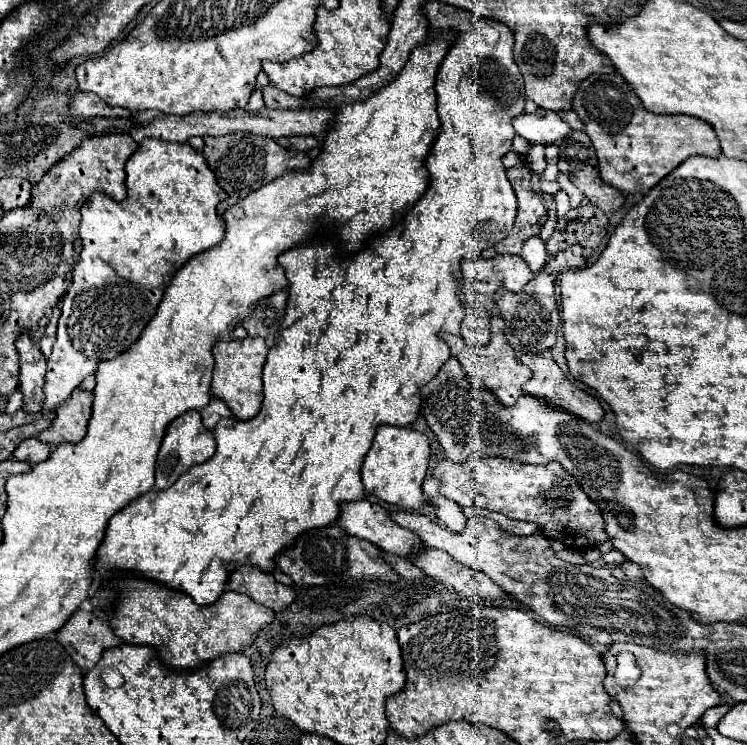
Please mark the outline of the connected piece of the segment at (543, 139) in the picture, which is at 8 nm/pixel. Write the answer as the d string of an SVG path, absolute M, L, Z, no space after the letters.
M537 109L535 113L517 115L513 119L513 127L531 145L537 143L549 145L561 141L567 133L571 133L571 127L555 111L547 111L547 109Z

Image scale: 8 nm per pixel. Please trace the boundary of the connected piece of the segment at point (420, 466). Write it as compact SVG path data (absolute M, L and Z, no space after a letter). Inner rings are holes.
M381 425L361 467L361 479L367 493L373 493L385 503L397 505L401 509L419 509L425 503L421 483L427 475L429 455L429 441L423 433L411 427Z

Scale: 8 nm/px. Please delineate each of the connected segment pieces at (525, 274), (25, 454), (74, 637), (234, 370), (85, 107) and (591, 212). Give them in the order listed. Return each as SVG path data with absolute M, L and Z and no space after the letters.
M497 255L493 259L473 259L473 261L463 261L463 283L465 283L465 309L467 309L467 317L461 323L461 335L467 341L467 345L471 347L483 347L489 343L489 321L493 315L493 295L497 291L499 285L505 285L509 291L521 291L523 285L533 277L529 265L523 261L521 255Z
M29 437L29 439L25 439L25 441L15 449L13 457L15 457L17 461L27 461L27 463L31 463L31 465L37 465L39 461L45 461L45 459L49 457L49 453L51 453L51 447L49 447L47 443L39 441L37 437Z
M77 609L65 627L53 635L71 655L71 659L83 669L89 671L101 659L101 651L117 647L123 641L117 639L107 623L99 619L93 611Z
M245 337L245 339L231 339L219 341L213 347L215 369L213 369L213 383L211 393L227 403L237 419L251 419L259 413L263 401L263 365L267 361L267 345L263 337Z
M75 93L71 99L71 115L75 115L75 119L83 119L83 117L127 117L131 113L121 107L119 109L109 107L95 93Z
M591 204L580 205L557 221L555 233L547 241L547 253L555 255L575 243L581 243L587 249L595 249L607 237L607 233L607 215Z

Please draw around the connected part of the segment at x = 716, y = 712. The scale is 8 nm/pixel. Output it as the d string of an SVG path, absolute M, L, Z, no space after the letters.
M721 703L721 705L713 707L713 709L709 709L709 711L701 717L703 727L707 727L707 729L717 729L719 719L723 719L723 715L725 715L727 711L729 711L729 705L725 705L725 703Z

